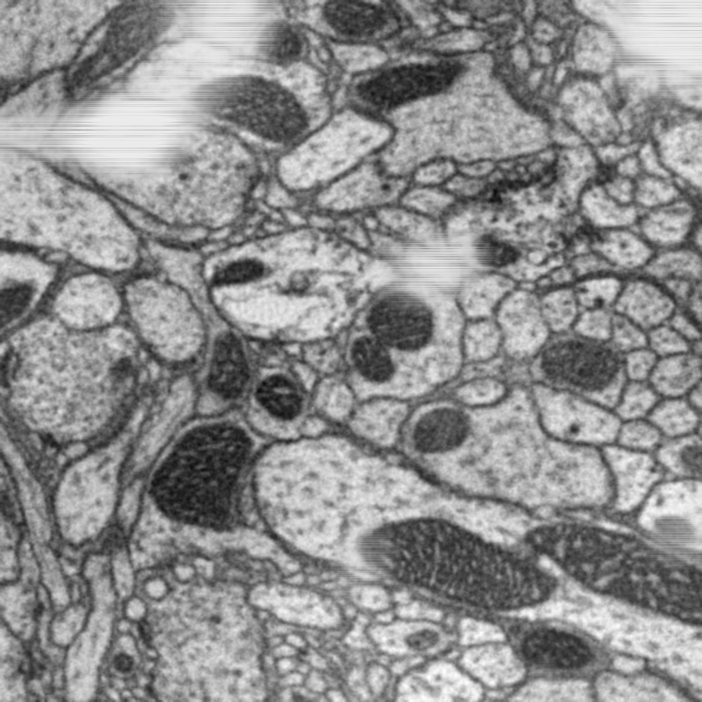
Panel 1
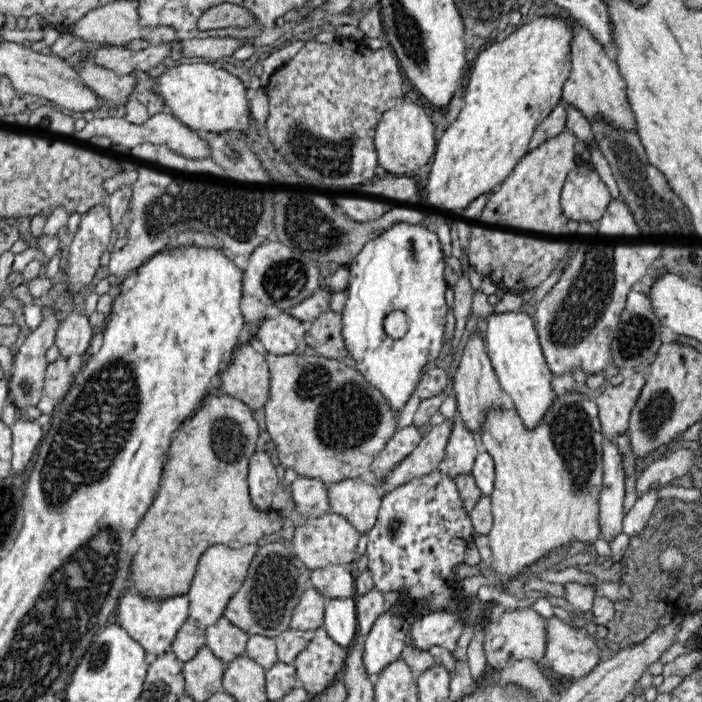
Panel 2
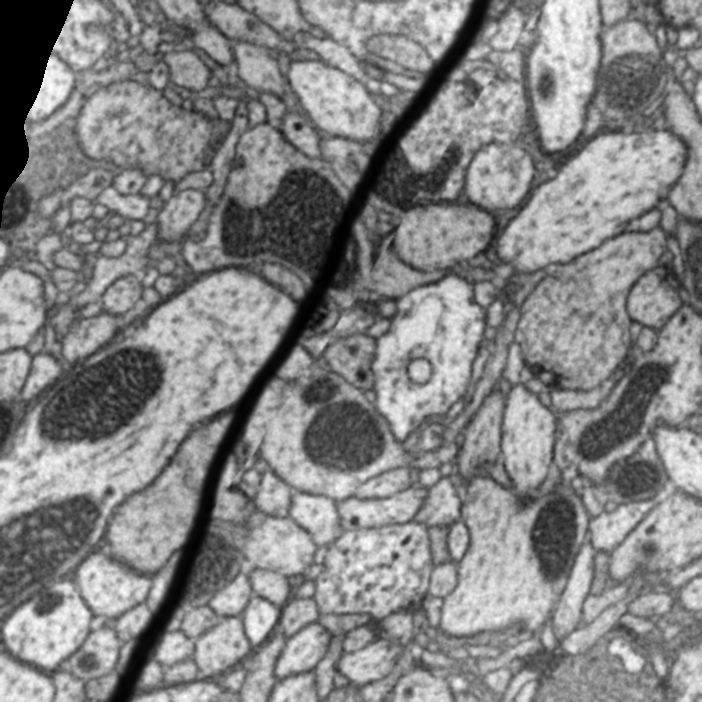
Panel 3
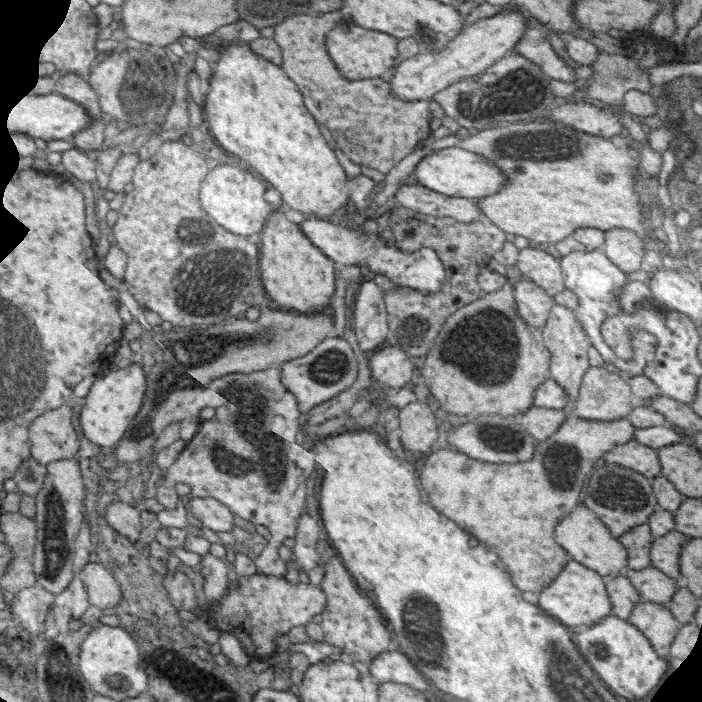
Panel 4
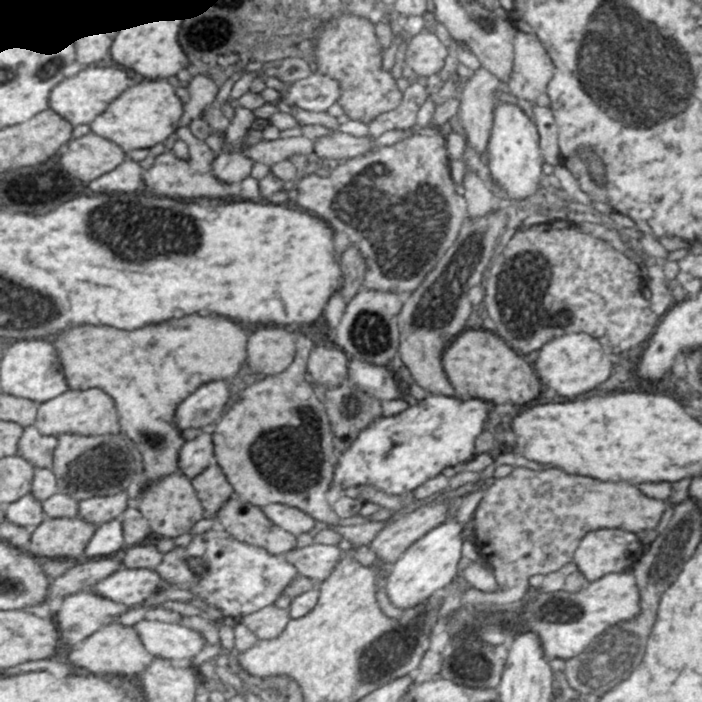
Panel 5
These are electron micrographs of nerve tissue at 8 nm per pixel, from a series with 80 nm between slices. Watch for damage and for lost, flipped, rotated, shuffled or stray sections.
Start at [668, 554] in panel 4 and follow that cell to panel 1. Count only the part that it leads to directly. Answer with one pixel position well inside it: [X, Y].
[675, 376]

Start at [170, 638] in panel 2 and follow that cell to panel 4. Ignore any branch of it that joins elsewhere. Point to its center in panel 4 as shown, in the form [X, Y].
[578, 597]

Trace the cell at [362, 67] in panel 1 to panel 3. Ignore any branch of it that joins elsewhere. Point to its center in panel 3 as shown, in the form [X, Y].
[606, 530]

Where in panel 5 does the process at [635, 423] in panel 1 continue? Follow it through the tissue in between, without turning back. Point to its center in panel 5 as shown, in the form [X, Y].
[22, 412]

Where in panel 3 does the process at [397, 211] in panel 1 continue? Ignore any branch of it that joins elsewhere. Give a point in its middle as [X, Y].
[355, 514]

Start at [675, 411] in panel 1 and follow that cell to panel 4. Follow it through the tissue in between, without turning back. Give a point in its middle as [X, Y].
[654, 586]

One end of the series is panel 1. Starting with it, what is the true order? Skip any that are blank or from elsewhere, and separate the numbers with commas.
1, 2, 3, 5, 4

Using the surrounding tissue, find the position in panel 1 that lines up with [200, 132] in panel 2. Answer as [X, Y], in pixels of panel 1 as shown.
[116, 508]

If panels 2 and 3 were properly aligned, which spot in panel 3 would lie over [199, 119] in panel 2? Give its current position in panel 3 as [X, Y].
[334, 127]

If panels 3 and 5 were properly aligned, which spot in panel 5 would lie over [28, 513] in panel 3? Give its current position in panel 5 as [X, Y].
[13, 274]

